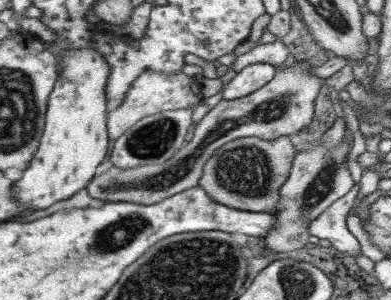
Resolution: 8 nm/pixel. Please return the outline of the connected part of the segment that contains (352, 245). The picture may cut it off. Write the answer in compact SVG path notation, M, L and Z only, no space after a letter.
M353 183L352 188L344 196L328 205L316 218L310 219L306 225L308 234L328 240L332 248L342 253L345 252L351 257L359 253L362 254L358 240L354 238L345 224L346 214L353 205L358 187L359 183Z

